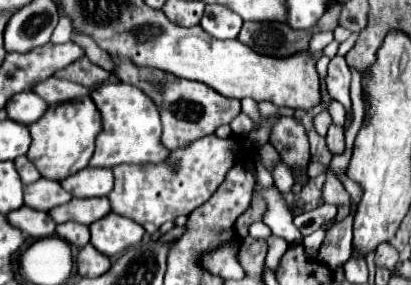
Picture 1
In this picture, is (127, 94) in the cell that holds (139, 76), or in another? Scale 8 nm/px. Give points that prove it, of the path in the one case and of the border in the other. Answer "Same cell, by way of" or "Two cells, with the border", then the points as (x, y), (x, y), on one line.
Two cells, with the border (120, 82), (138, 87), (157, 105), (162, 121), (162, 144), (170, 150)

